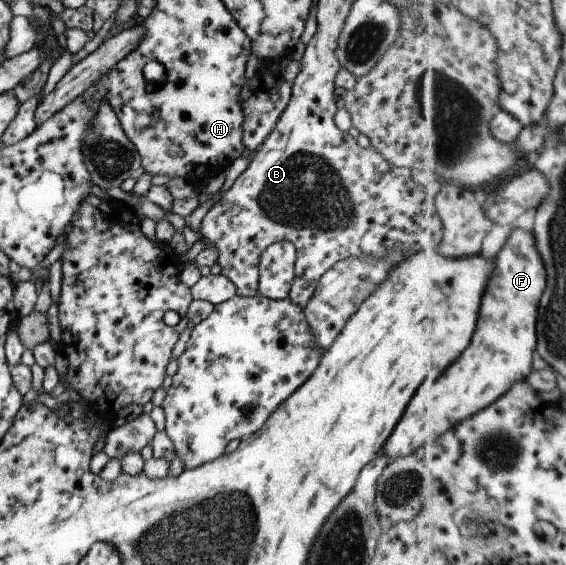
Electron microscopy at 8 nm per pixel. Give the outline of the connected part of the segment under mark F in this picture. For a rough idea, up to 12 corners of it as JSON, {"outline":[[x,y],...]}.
{"outline":[[534,233],[496,257],[464,357],[416,389],[393,462],[528,379],[548,273]]}

